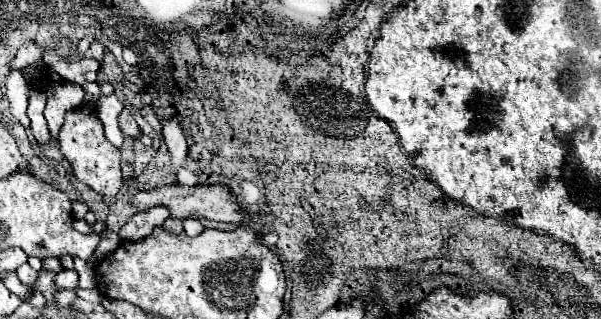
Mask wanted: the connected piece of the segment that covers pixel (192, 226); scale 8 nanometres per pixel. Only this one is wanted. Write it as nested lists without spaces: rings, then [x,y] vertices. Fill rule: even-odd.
[[[187,218],[187,220],[183,220],[183,224],[185,224],[185,234],[191,238],[199,236],[205,230],[205,226],[197,218]]]

